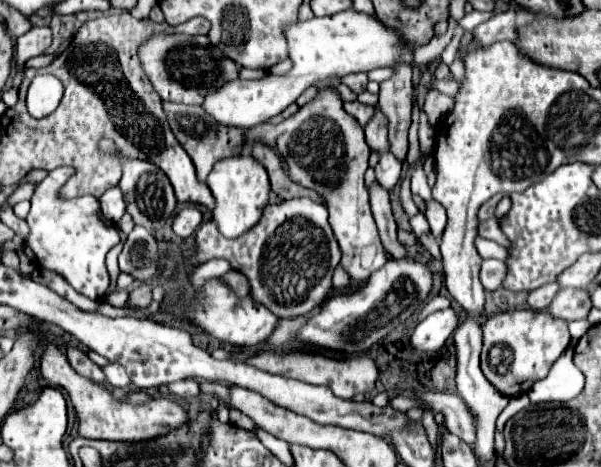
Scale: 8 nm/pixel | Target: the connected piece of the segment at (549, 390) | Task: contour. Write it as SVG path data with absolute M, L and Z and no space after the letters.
M565 349L565 353L553 363L549 375L533 385L527 393L531 403L565 403L575 399L585 385L585 377L579 367L573 363L573 349Z

